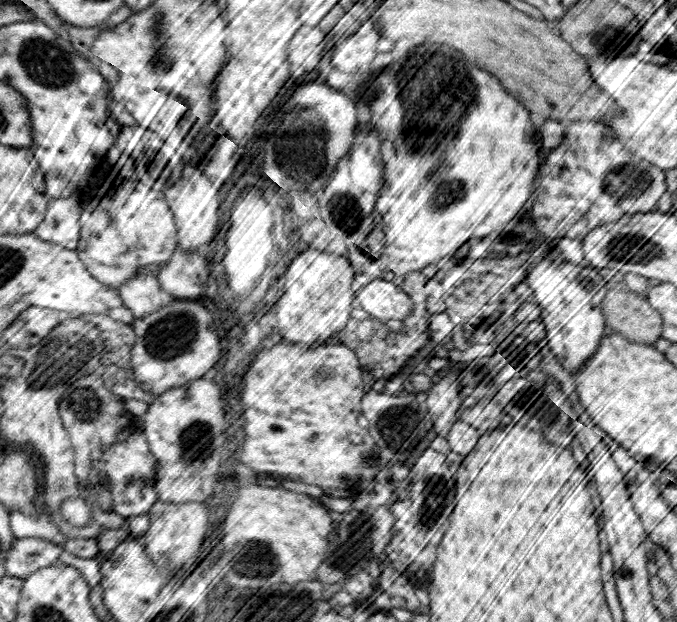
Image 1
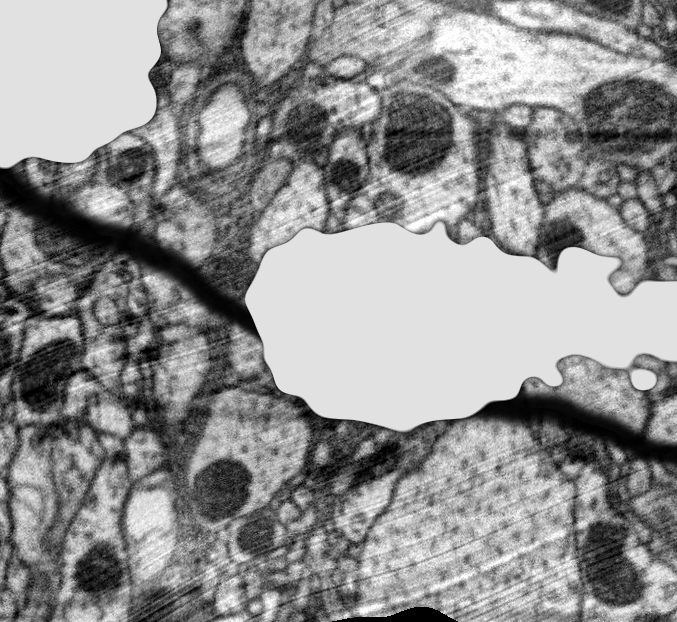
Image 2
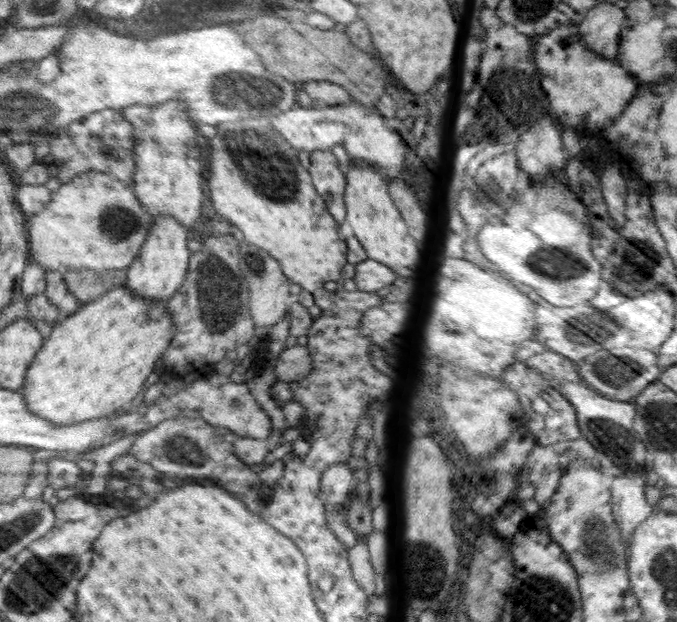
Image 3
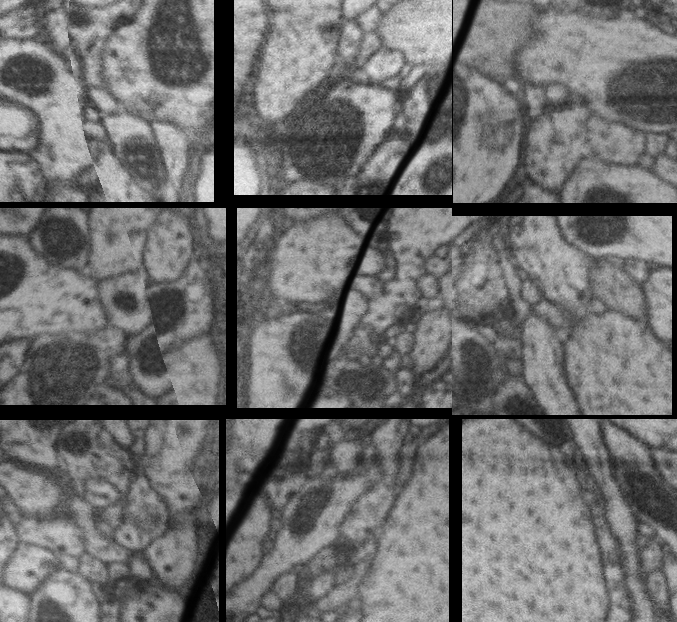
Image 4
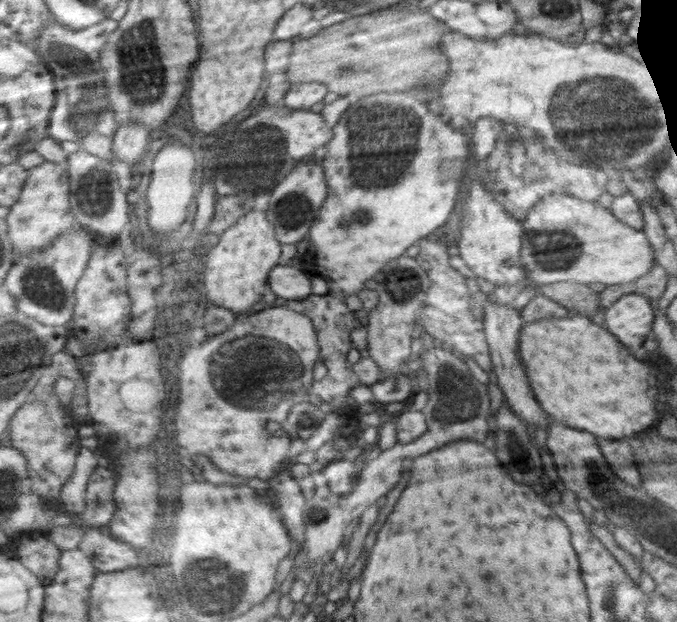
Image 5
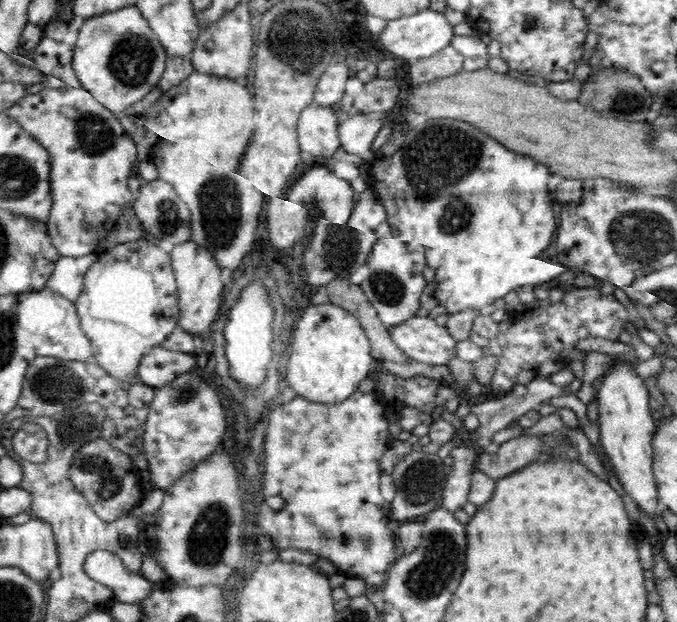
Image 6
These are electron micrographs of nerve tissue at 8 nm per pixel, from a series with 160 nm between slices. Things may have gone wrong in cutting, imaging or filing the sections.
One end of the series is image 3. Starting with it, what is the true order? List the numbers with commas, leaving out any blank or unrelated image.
3, 2, 5, 4, 1, 6

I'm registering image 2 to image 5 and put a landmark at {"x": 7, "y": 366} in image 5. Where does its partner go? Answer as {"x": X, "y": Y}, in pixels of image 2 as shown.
{"x": 63, "y": 252}

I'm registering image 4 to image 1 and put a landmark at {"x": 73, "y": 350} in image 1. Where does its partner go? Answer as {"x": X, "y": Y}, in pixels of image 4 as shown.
{"x": 61, "y": 380}

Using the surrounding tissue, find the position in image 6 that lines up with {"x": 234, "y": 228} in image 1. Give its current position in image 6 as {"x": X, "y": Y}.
{"x": 241, "y": 288}

